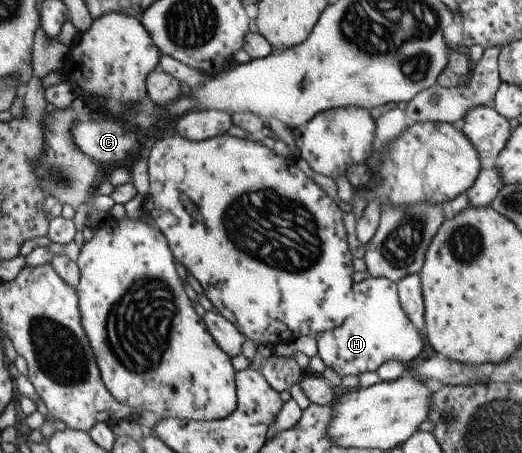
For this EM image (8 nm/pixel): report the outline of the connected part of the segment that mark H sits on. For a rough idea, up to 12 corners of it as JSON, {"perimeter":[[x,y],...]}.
{"perimeter":[[353,283],[345,323],[315,335],[341,378],[413,361],[423,343],[396,283]]}

